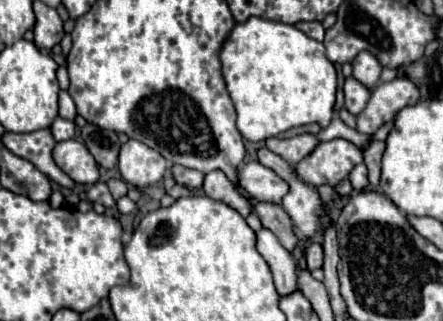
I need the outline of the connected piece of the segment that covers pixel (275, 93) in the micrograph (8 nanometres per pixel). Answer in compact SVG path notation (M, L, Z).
M252 17L246 23L240 23L232 29L230 37L226 39L222 53L222 73L226 79L228 93L238 113L238 131L248 141L264 141L268 137L276 137L292 127L302 127L310 123L318 123L320 127L328 127L334 117L336 105L336 67L326 57L326 49L322 43L310 39L306 33L296 29L294 25L270 21L262 17Z

